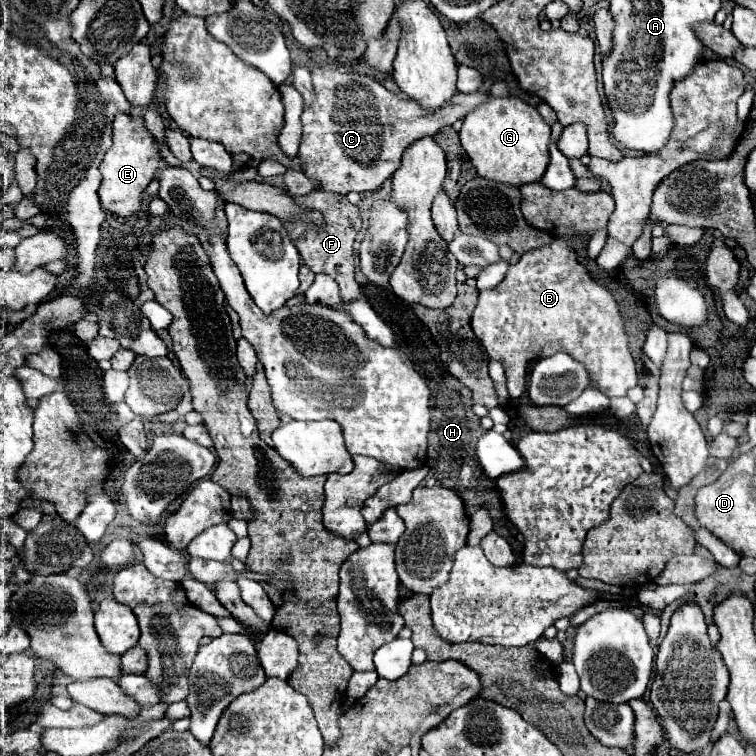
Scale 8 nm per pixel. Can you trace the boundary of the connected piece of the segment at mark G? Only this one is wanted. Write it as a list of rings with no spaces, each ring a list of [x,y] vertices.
[[[489,95],[483,105],[477,105],[471,113],[467,113],[459,135],[463,149],[481,177],[519,187],[523,183],[539,181],[541,173],[547,169],[551,127],[543,121],[535,107],[519,97]]]

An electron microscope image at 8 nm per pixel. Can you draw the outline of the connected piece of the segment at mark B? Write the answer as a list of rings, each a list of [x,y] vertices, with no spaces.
[[[569,231],[561,237],[555,237],[549,245],[523,253],[515,265],[509,265],[509,271],[497,289],[485,289],[479,293],[479,303],[473,311],[471,327],[489,353],[489,359],[501,361],[507,375],[507,389],[511,399],[521,397],[525,391],[529,361],[543,359],[555,351],[563,351],[575,357],[575,361],[587,369],[589,381],[605,395],[627,395],[627,391],[637,385],[637,369],[629,351],[625,321],[619,313],[619,307],[613,295],[579,263],[573,249],[573,237],[575,233]]]

